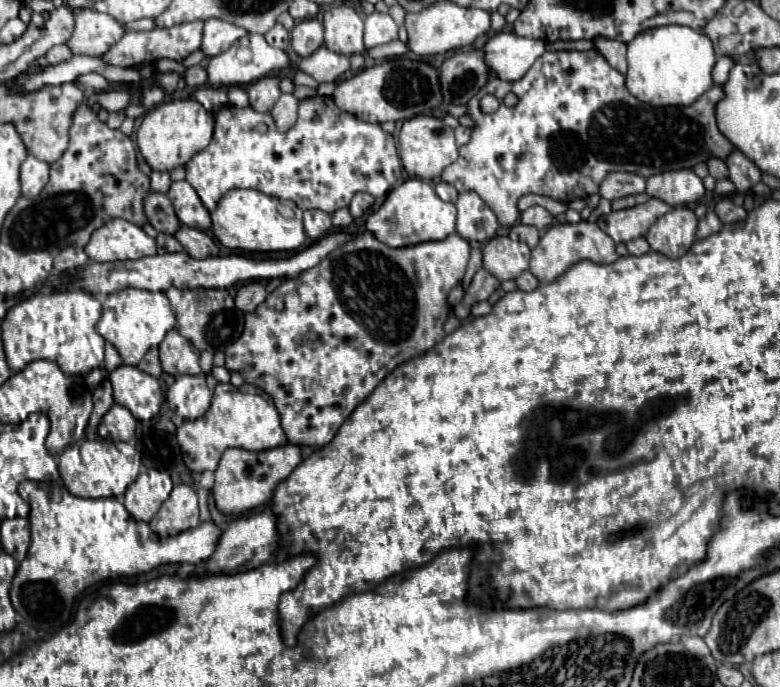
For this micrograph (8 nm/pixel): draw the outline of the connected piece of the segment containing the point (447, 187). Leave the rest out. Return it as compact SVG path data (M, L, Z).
M440 181L434 189L436 189L436 193L438 193L438 197L440 197L442 201L450 201L450 203L454 203L454 201L458 199L458 191L456 191L450 183Z

